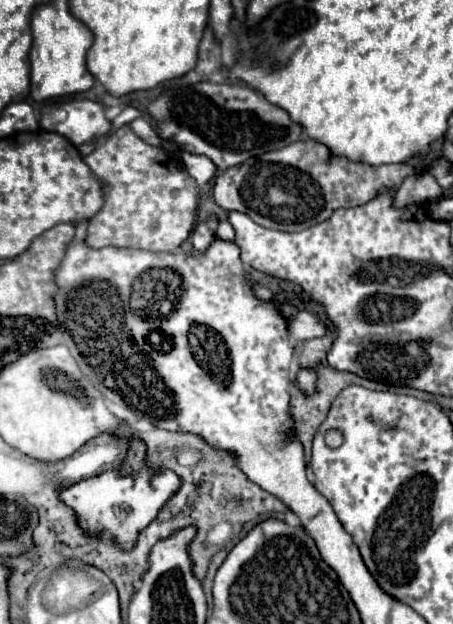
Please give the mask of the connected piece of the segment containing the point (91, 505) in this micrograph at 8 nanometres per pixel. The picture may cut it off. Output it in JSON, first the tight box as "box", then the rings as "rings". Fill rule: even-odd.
{"box":[61,441,181,549],"rings":[[[131,441],[131,449],[127,455],[127,461],[121,469],[115,471],[105,471],[97,477],[79,481],[67,489],[61,491],[61,499],[73,507],[79,525],[89,533],[89,535],[101,535],[101,533],[109,533],[115,537],[115,541],[123,547],[123,549],[131,549],[137,541],[139,531],[143,531],[157,515],[157,511],[167,503],[167,499],[179,489],[181,479],[169,471],[169,469],[147,469],[145,467],[145,445],[141,441]],[[141,471],[149,471],[151,475],[151,483],[157,491],[157,495],[147,497],[143,493],[135,493],[133,491],[133,477]]]}

